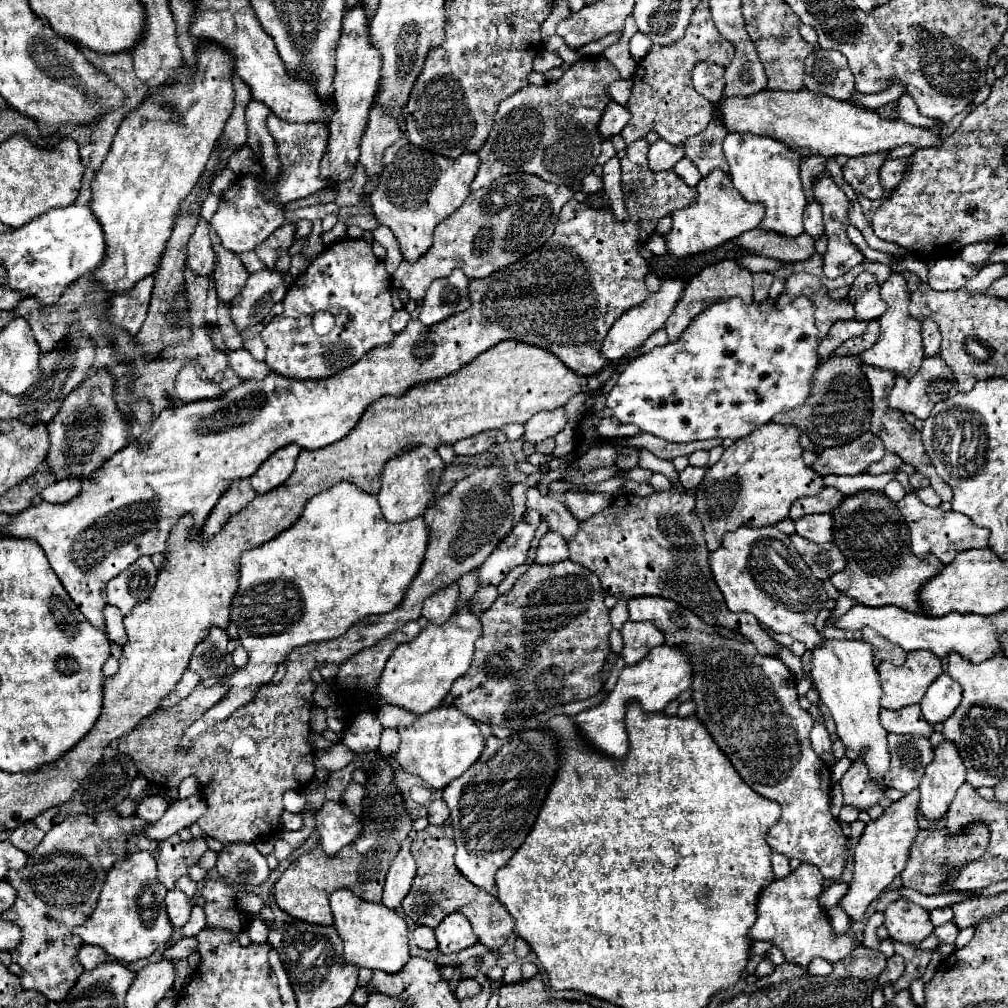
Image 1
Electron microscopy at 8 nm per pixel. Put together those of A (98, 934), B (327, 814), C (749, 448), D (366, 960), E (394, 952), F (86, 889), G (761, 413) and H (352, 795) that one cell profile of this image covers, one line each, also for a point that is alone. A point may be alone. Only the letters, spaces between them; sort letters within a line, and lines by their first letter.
A
B
C
D E
F
G
H

